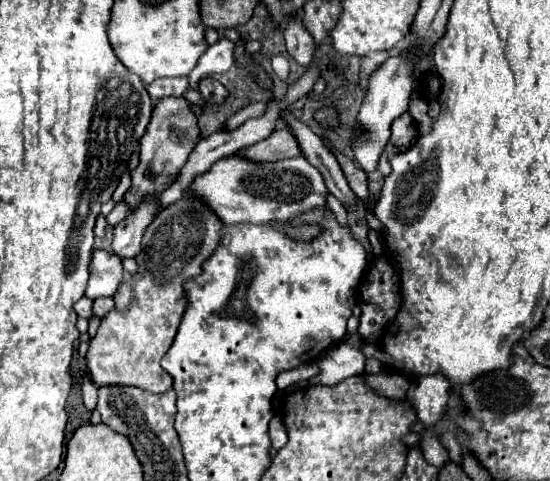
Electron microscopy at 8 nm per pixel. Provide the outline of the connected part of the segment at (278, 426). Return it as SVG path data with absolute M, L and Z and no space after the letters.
M274 416L270 422L270 438L272 438L272 448L276 448L276 450L284 448L288 442L288 432L286 432L286 426L280 416Z

